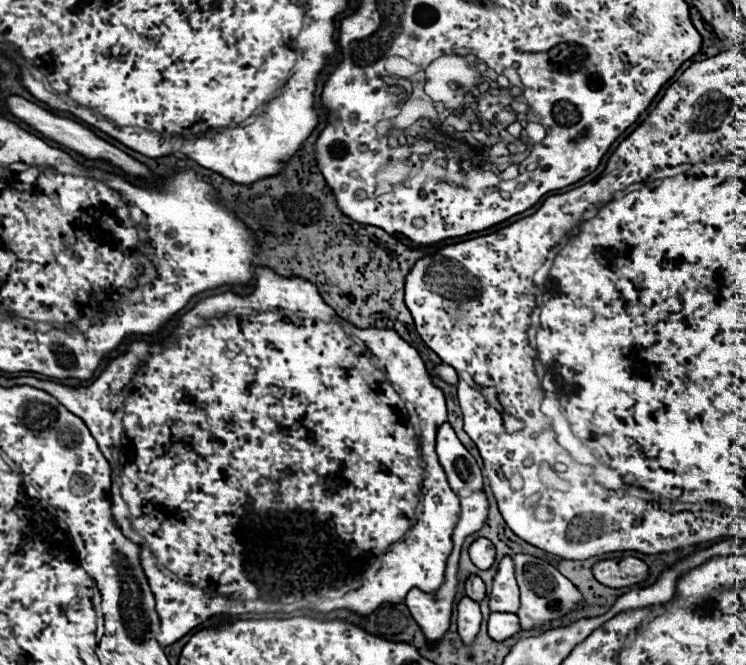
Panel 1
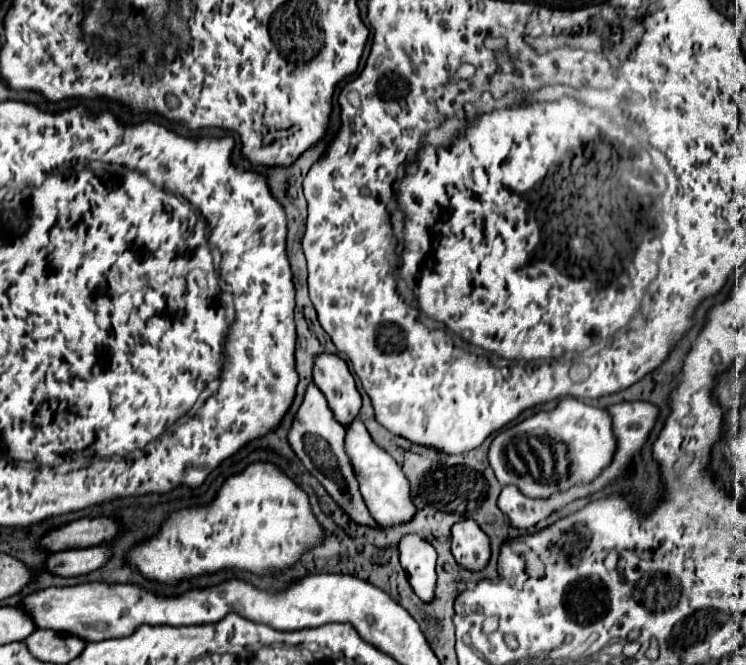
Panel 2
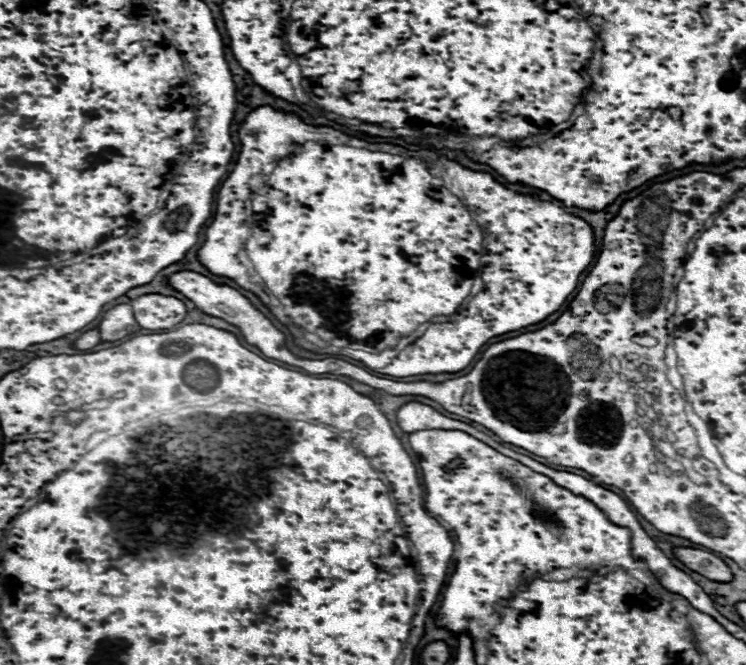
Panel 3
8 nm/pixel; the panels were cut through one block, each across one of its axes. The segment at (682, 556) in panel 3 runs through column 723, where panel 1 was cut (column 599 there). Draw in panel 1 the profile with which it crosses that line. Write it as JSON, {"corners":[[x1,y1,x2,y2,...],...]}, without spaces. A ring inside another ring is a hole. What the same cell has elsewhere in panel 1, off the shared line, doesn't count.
{"corners":[[632,556,624,558,610,558,610,560,600,560,592,566,592,574,596,580,604,586,610,588,624,588,638,584,648,578,648,566]]}

